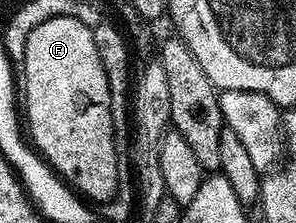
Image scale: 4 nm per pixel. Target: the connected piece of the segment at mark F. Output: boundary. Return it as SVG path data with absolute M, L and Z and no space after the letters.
M51 17L31 29L25 42L23 58L23 115L27 120L27 135L32 146L78 195L97 205L109 202L117 193L119 156L113 136L107 73L103 69L103 61L99 61L99 49L95 49L93 28L83 25L83 21L75 17Z

